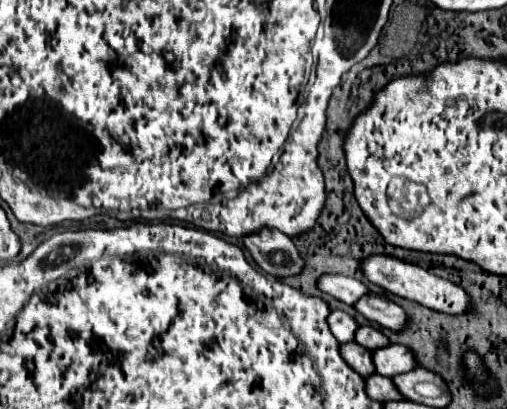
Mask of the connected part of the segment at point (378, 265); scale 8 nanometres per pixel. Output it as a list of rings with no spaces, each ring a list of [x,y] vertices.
[[[368,255],[368,259],[360,261],[360,269],[370,283],[382,287],[384,291],[398,295],[398,297],[404,297],[404,299],[412,299],[424,307],[434,309],[434,311],[444,311],[444,313],[456,315],[456,313],[464,313],[468,309],[468,295],[462,287],[458,287],[456,283],[450,283],[442,277],[436,277],[434,273],[430,273],[422,267],[416,267],[412,263],[404,263],[396,257]]]

